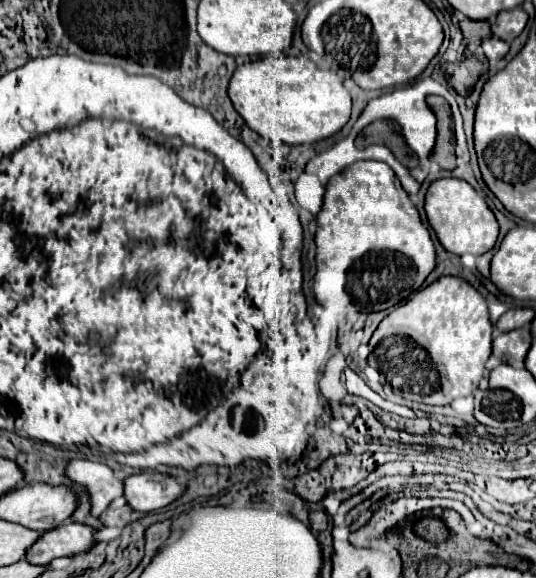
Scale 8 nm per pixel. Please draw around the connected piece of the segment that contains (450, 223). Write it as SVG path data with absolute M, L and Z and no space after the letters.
M446 177L432 181L426 191L424 209L438 241L446 251L454 255L464 255L464 253L482 255L490 251L498 239L498 221L494 213L488 209L486 201L474 191L474 187L468 185L464 179Z

